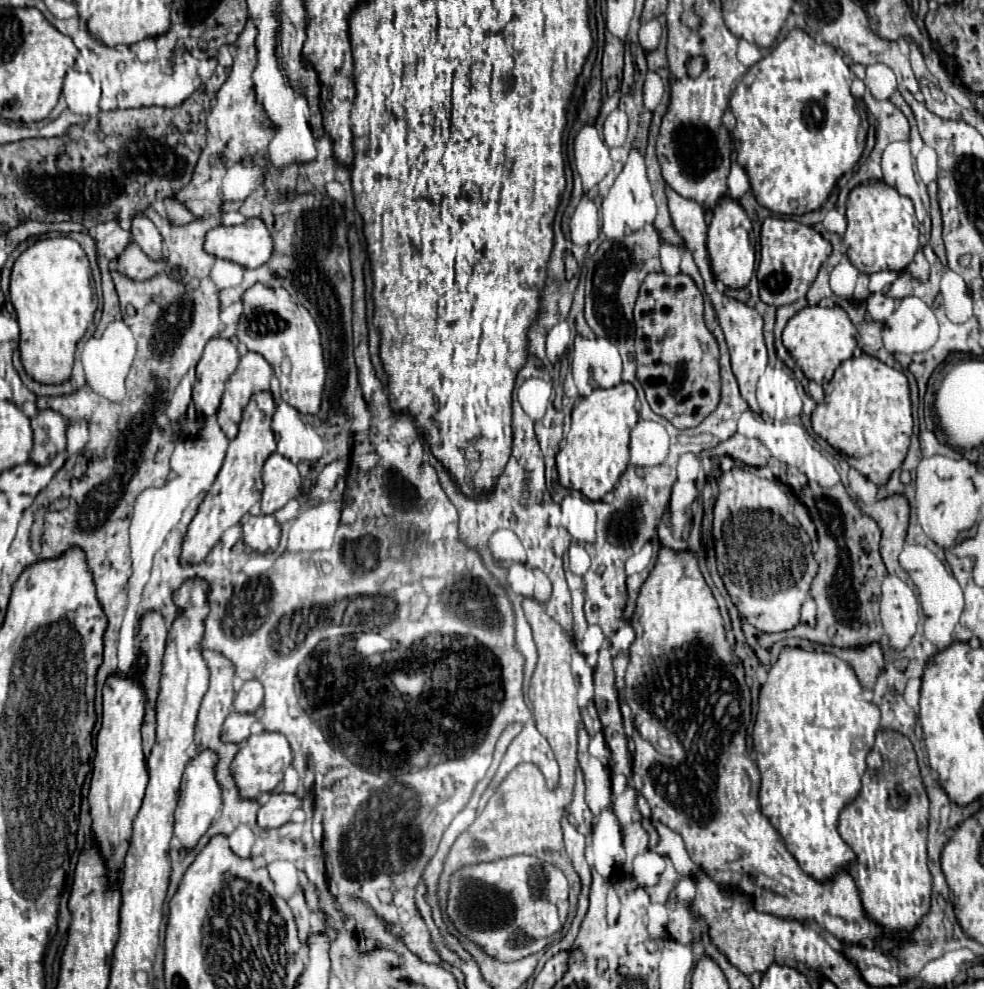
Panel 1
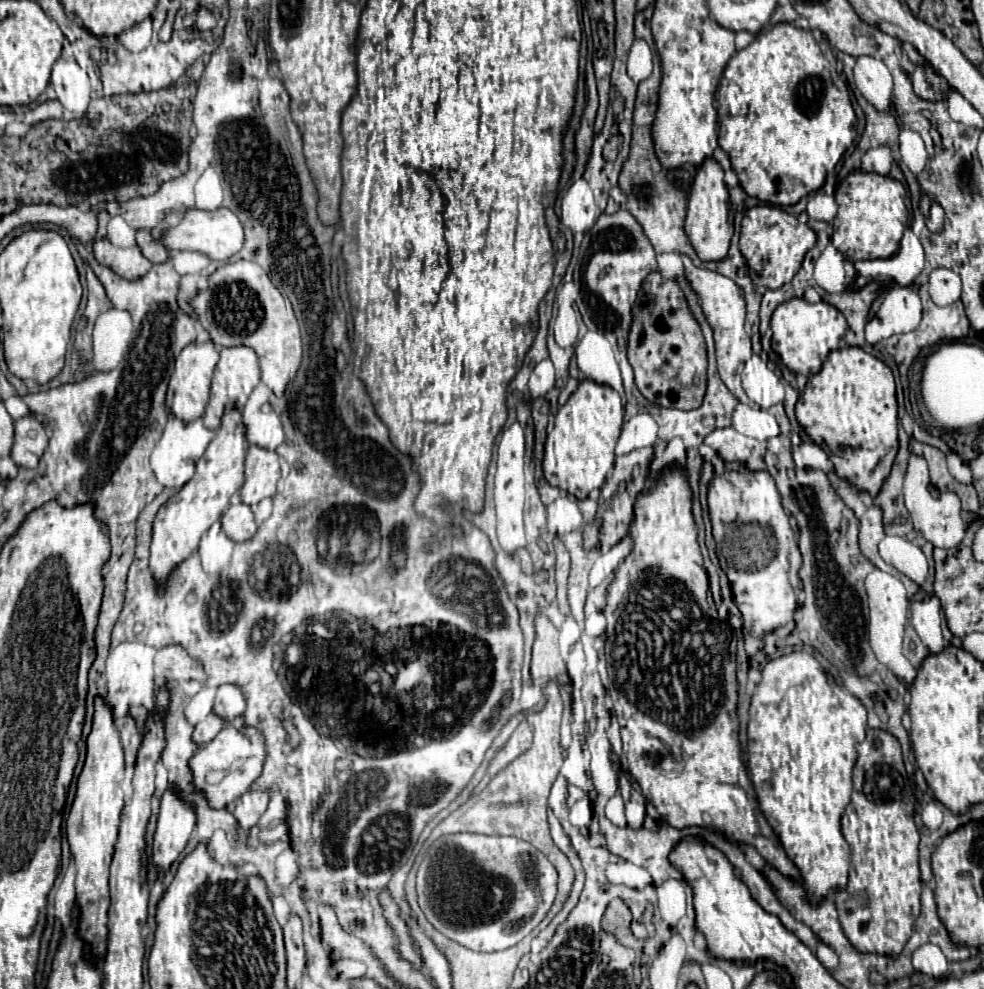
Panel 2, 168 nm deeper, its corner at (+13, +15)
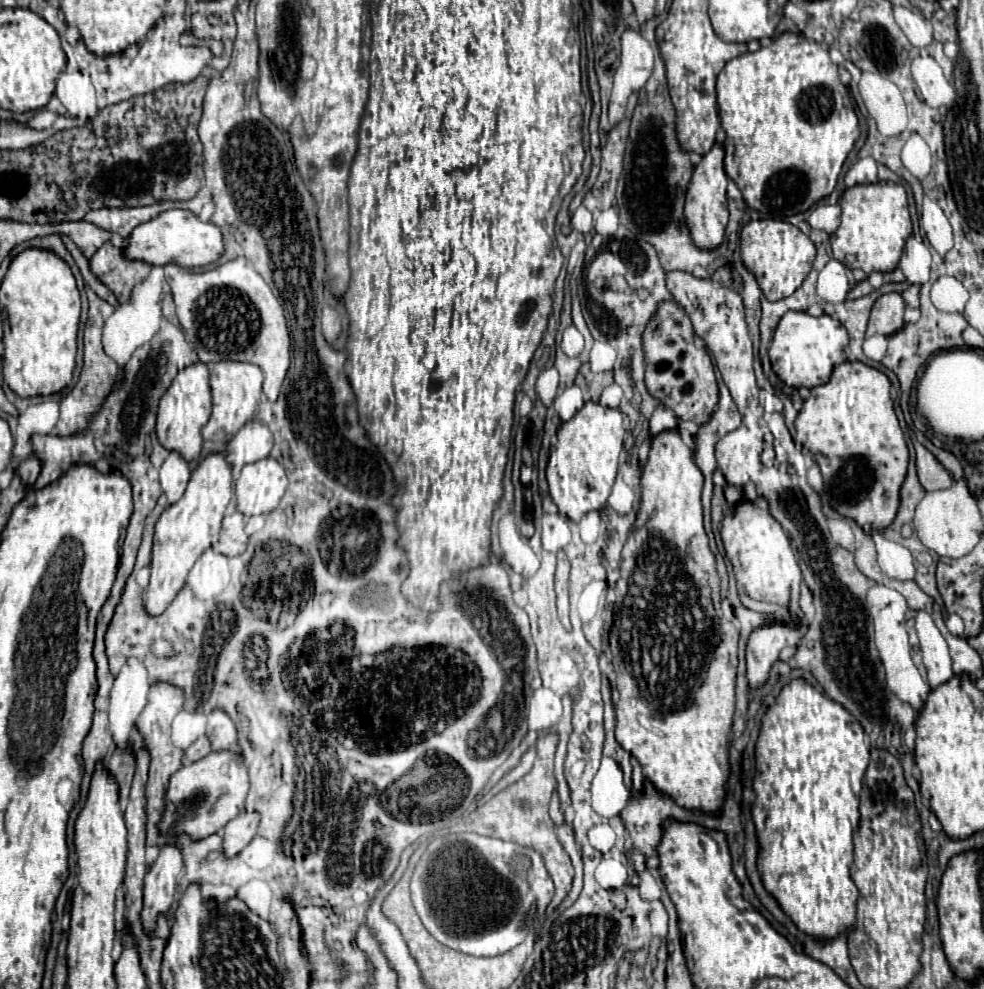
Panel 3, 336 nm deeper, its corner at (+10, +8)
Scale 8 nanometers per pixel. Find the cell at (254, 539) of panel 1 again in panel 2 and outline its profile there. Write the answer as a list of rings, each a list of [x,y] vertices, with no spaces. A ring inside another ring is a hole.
[[[236,504],[230,506],[224,516],[222,516],[222,530],[234,540],[234,542],[244,542],[250,540],[256,530],[258,524],[254,520],[254,512],[250,506],[246,504]]]

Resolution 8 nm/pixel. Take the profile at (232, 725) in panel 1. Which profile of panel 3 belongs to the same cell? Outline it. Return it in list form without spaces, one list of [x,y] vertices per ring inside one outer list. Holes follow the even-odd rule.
[[[203,735],[203,737],[199,737],[191,747],[187,747],[185,749],[185,757],[187,757],[187,761],[199,761],[199,759],[203,759],[205,755],[209,755],[211,753],[211,745],[209,745],[209,739]]]

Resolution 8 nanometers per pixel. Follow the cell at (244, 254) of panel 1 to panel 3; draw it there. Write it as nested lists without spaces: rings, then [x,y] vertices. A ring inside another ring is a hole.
[[[169,209],[159,213],[155,219],[137,225],[123,249],[127,259],[141,259],[149,265],[177,263],[181,267],[203,267],[217,261],[223,253],[223,237],[219,227],[213,223],[201,223],[191,211]]]

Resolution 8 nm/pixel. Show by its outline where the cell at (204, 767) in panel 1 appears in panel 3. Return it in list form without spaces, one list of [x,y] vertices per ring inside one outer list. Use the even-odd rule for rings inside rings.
[[[165,845],[159,851],[157,861],[145,875],[141,923],[147,935],[155,933],[159,915],[167,913],[173,905],[177,877],[183,867],[183,857],[175,845]]]

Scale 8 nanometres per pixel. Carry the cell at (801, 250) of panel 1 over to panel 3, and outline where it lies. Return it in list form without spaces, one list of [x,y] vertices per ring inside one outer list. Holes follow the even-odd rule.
[[[775,219],[751,221],[741,229],[739,243],[743,265],[755,275],[763,295],[769,301],[785,299],[795,289],[799,289],[803,279],[809,275],[815,259],[815,245],[811,243],[811,239],[805,233],[801,233],[795,225],[785,221]]]

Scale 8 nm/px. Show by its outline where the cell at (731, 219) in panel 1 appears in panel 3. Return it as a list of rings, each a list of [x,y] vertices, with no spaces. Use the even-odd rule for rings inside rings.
[[[715,143],[713,149],[709,153],[703,155],[703,159],[695,165],[693,169],[693,177],[687,189],[687,203],[685,203],[685,221],[689,225],[691,237],[695,241],[697,247],[701,249],[713,249],[723,241],[725,235],[725,227],[727,227],[727,219],[729,219],[729,211],[727,211],[727,197],[725,197],[725,189],[727,189],[727,175],[723,169],[723,145]]]

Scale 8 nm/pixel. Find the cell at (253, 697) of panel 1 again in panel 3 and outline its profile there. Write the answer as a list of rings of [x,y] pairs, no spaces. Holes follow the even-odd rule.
[[[211,711],[207,721],[207,733],[211,751],[231,751],[237,745],[237,729],[225,711]]]

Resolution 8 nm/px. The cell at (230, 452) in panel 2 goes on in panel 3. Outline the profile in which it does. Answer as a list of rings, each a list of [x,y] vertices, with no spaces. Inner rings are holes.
[[[213,453],[205,457],[199,467],[193,471],[191,481],[185,489],[185,495],[169,505],[155,525],[153,541],[153,559],[151,559],[151,581],[145,593],[145,611],[149,617],[161,615],[175,595],[183,589],[185,577],[193,563],[201,557],[205,549],[211,547],[221,529],[221,519],[225,507],[233,495],[231,489],[231,467],[225,461],[225,453]]]

